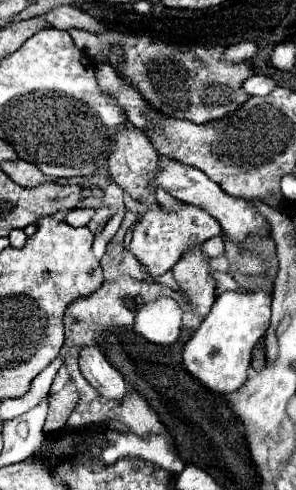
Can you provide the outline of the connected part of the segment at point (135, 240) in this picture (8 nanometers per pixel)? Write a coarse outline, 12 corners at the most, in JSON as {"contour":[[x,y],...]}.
{"contour":[[152,206],[130,252],[152,278],[172,270],[186,246],[220,236],[202,208]]}

